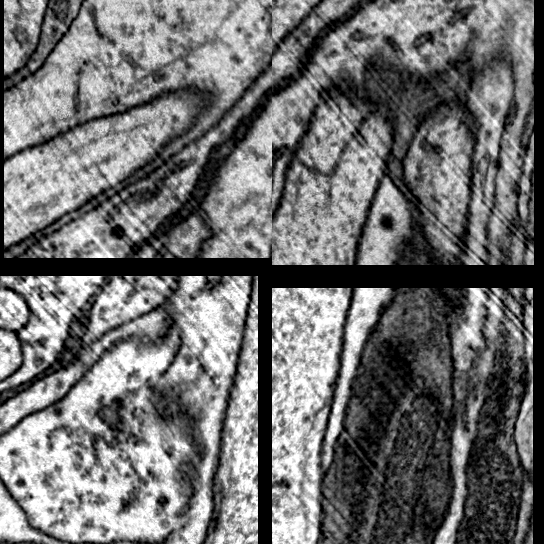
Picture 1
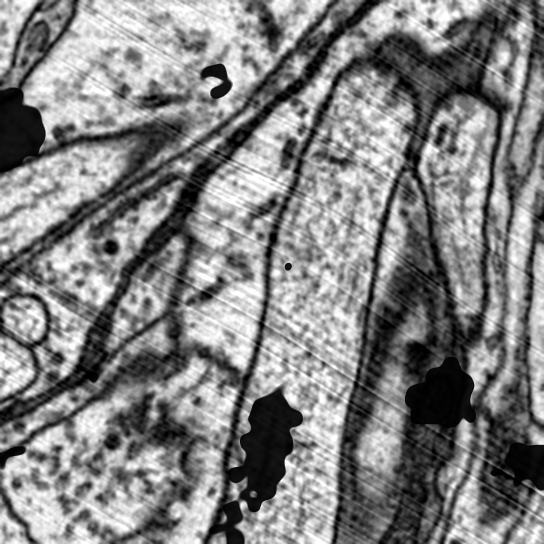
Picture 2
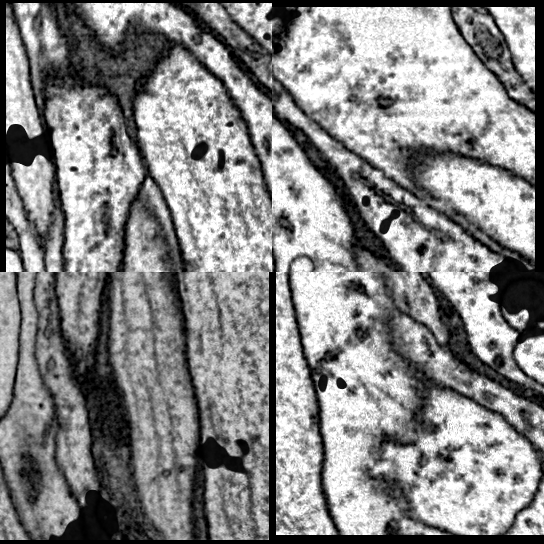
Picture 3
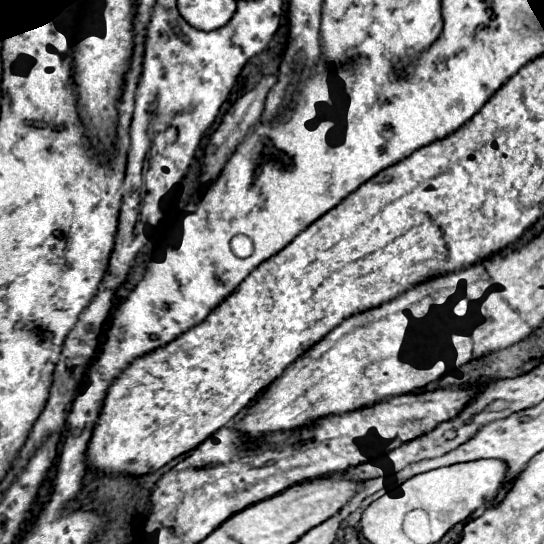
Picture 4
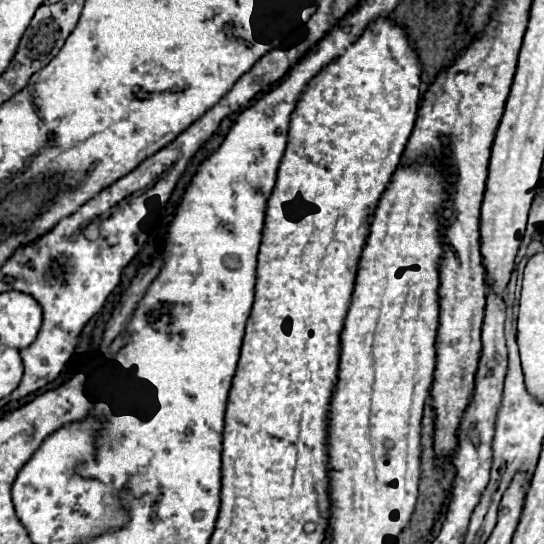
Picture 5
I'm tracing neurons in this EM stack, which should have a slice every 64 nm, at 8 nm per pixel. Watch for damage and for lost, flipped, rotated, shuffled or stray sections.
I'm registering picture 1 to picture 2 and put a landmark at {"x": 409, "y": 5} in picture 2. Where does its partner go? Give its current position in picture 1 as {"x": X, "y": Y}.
{"x": 395, "y": 3}

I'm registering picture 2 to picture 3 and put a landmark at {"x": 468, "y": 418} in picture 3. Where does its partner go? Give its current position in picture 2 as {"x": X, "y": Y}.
{"x": 76, "y": 433}

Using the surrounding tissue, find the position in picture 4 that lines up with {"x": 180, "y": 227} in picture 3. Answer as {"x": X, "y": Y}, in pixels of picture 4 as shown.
{"x": 268, "y": 379}

